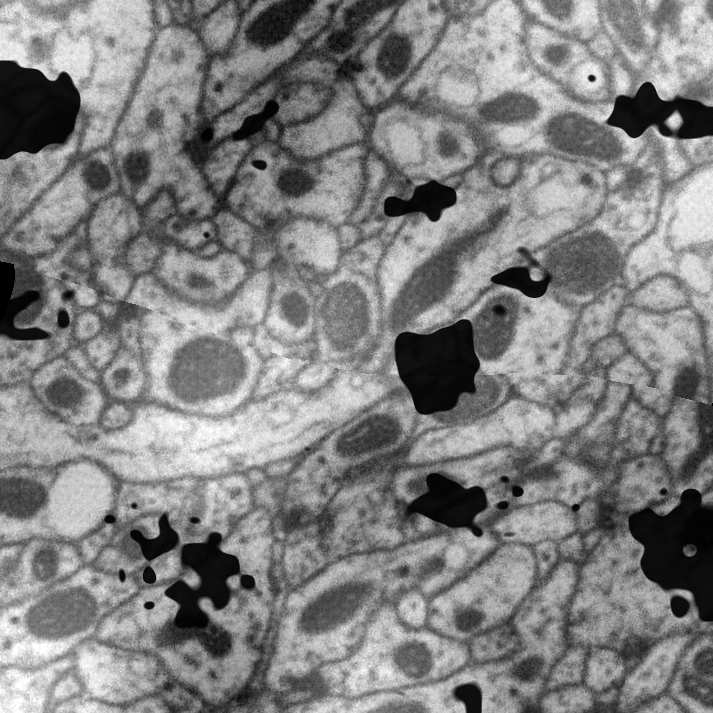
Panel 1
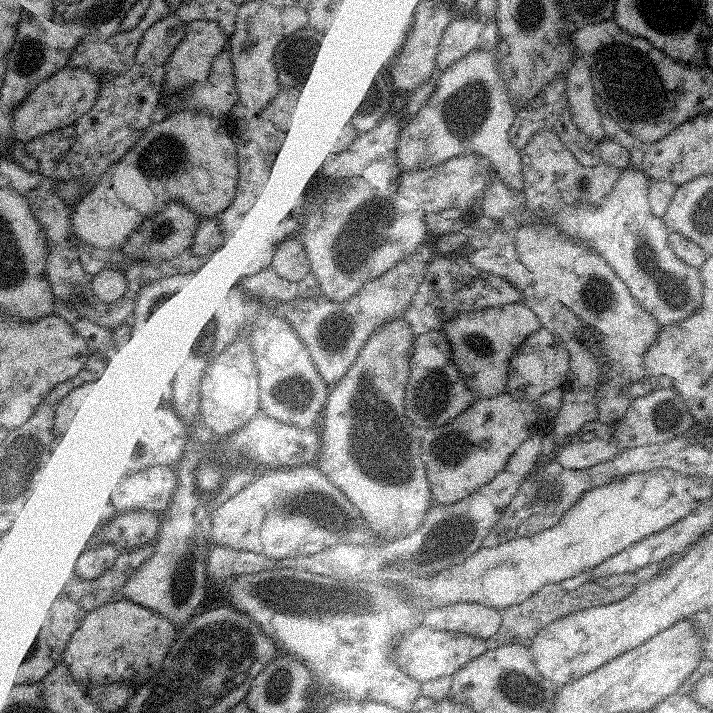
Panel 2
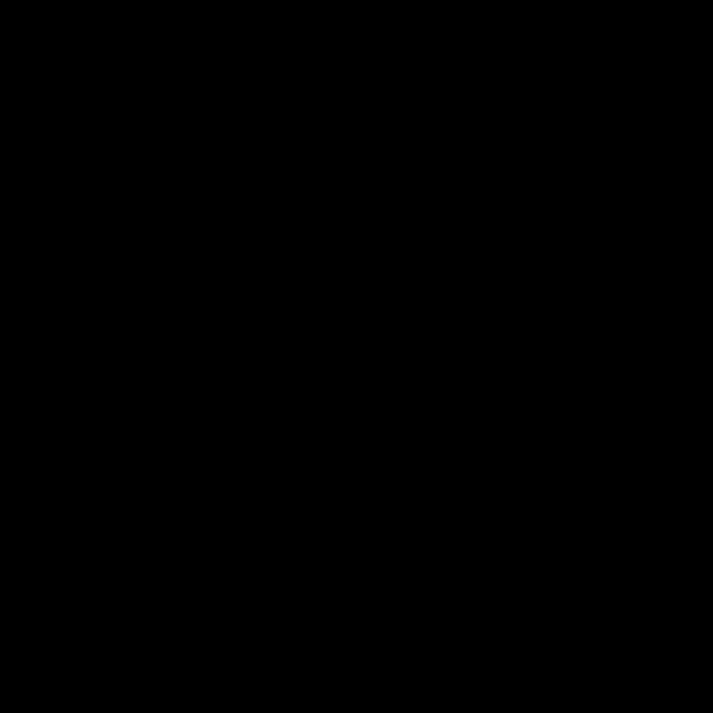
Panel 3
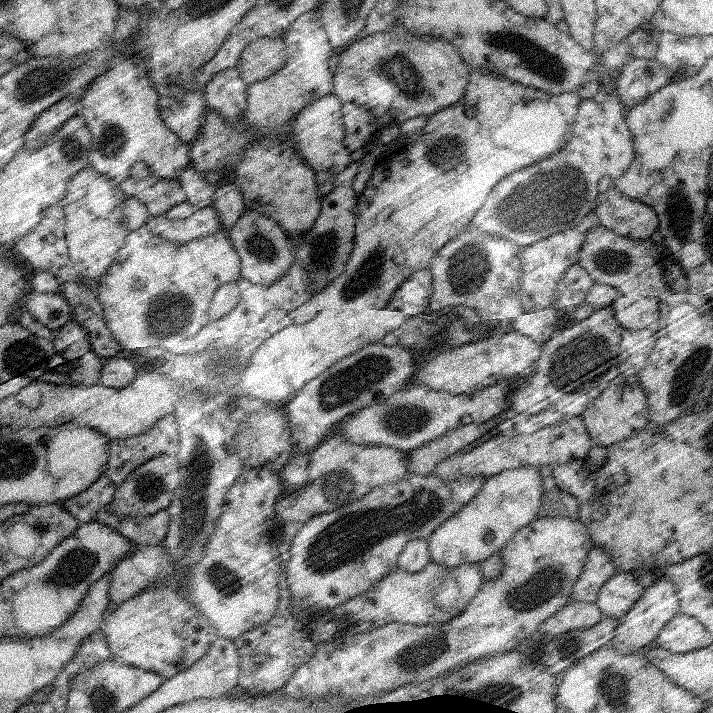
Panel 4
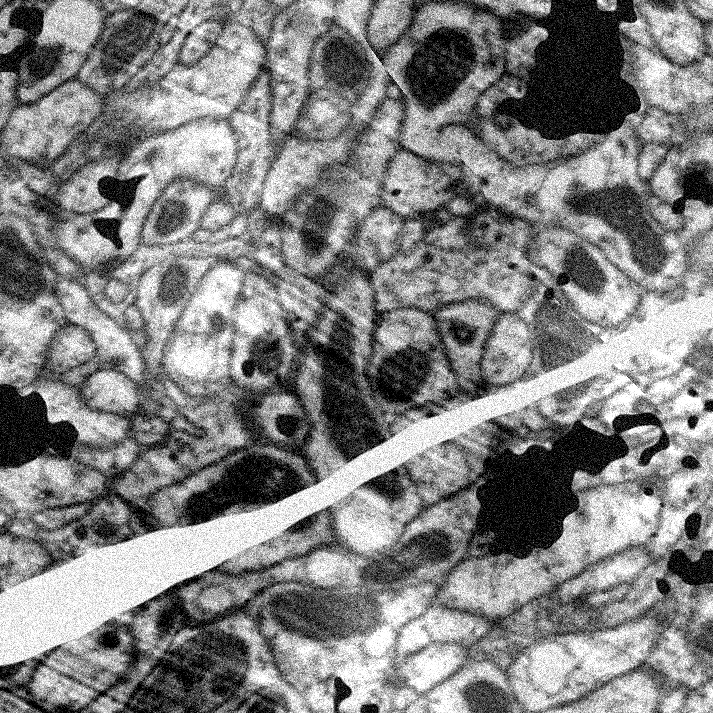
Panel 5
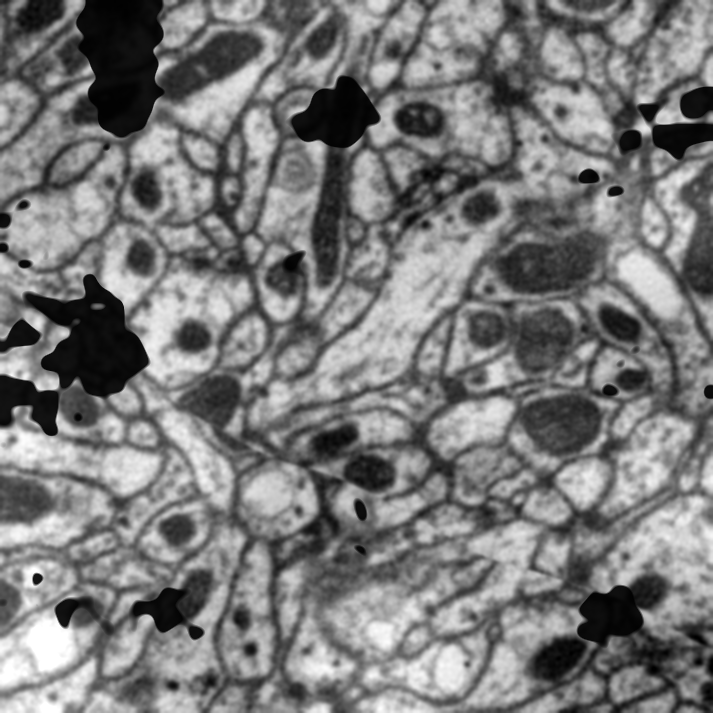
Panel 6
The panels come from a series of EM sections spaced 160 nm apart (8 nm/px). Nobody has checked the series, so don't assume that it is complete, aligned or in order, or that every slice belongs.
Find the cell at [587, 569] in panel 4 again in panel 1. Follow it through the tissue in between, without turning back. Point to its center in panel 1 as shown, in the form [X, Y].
[571, 671]

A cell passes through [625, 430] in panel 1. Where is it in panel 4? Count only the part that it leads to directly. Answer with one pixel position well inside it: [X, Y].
[637, 345]

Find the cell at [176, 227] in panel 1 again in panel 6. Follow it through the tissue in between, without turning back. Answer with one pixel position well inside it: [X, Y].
[178, 239]

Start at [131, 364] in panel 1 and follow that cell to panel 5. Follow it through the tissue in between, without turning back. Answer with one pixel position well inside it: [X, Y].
[107, 391]

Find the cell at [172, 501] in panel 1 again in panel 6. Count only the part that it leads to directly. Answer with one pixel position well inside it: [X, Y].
[177, 484]

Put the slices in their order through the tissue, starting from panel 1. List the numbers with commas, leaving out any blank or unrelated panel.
1, 4, 6, 5, 2

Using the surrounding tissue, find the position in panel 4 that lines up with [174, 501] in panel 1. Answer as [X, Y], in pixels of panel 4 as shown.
[167, 452]

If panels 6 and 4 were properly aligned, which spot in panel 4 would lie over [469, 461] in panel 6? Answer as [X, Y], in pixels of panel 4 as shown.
[489, 401]

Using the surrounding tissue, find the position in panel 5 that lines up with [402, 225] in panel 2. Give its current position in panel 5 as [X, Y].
[372, 193]

